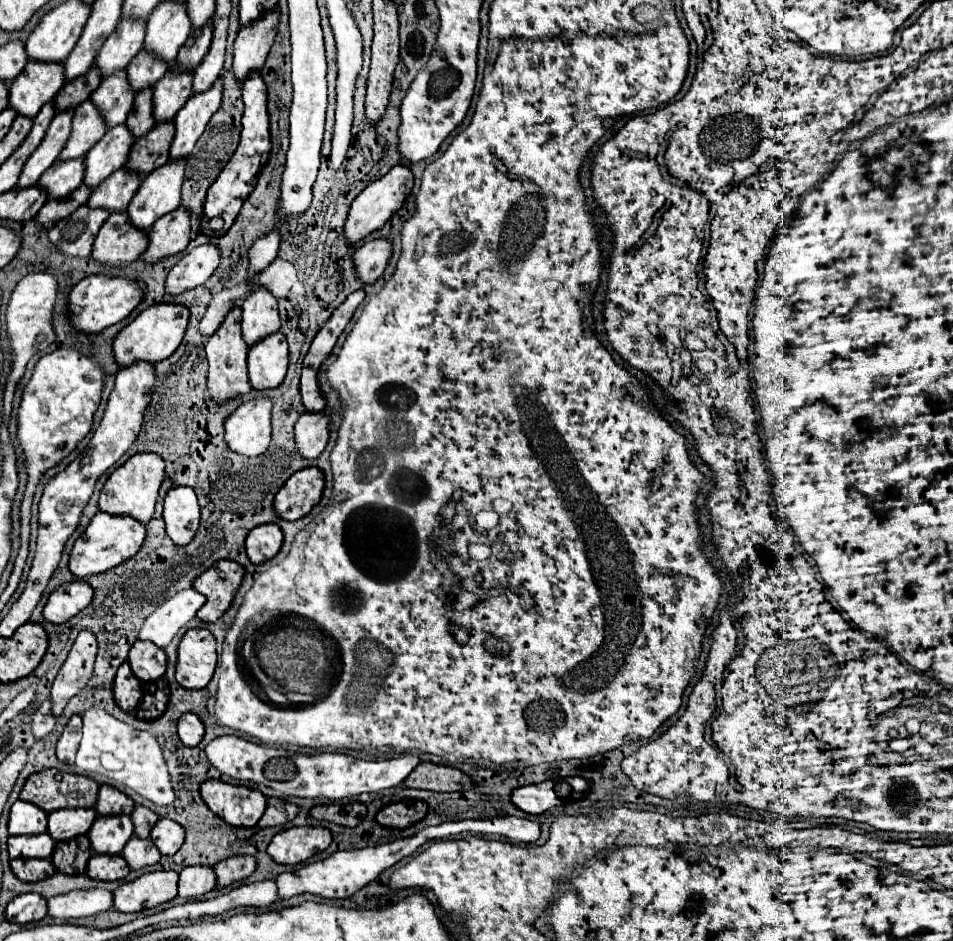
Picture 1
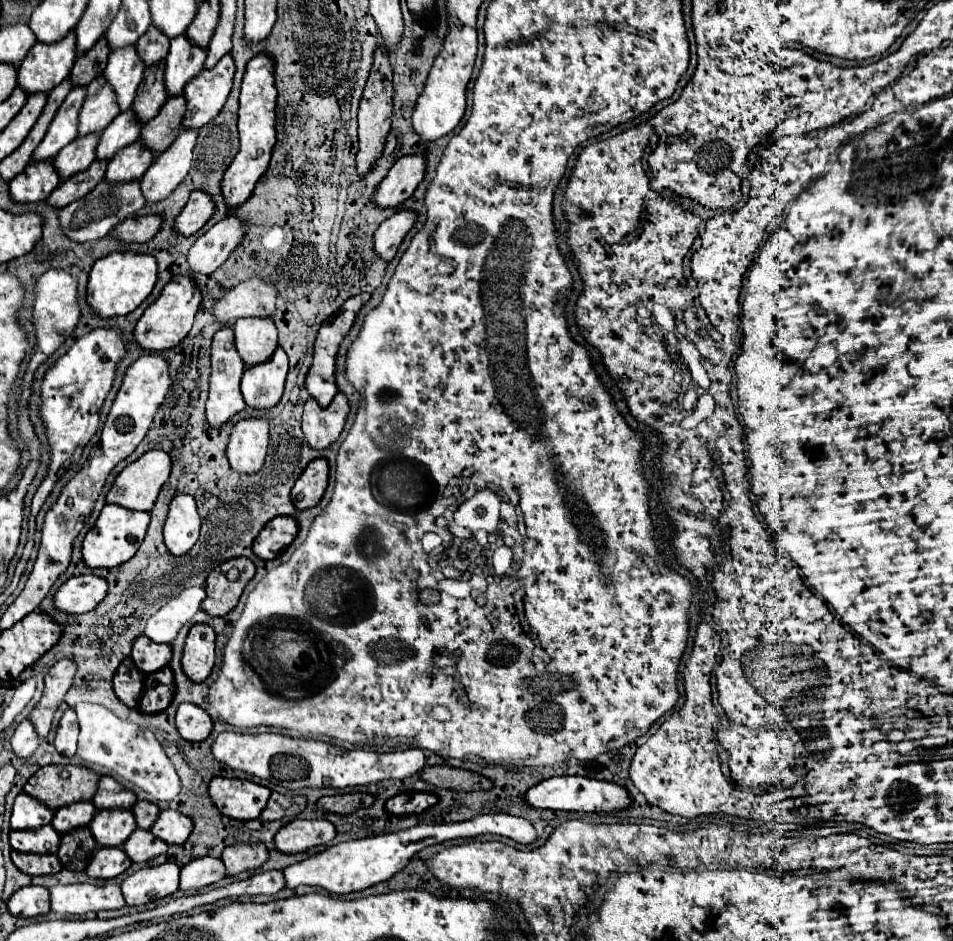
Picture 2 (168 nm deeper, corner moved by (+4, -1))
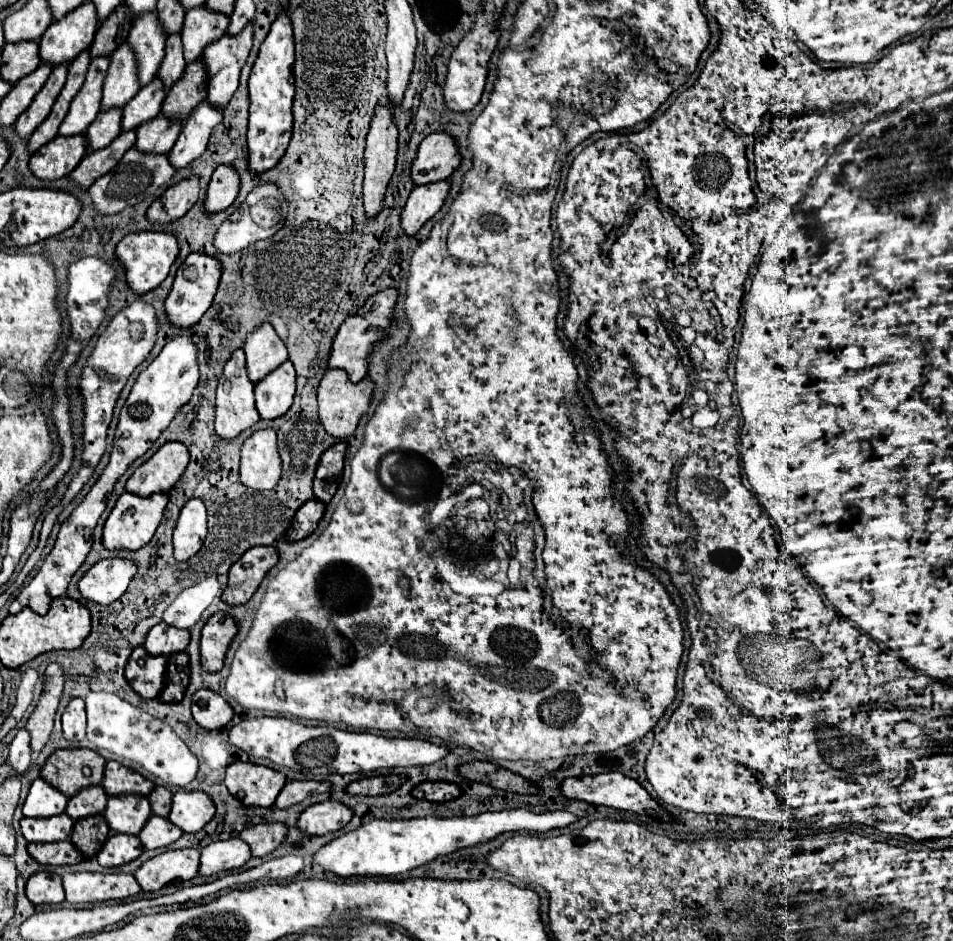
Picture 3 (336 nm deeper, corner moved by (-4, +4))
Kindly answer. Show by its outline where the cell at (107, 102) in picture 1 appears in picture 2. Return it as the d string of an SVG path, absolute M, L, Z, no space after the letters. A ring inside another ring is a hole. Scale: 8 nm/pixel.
M120 47L112 49L106 65L106 79L112 85L112 89L118 95L118 105L122 111L126 111L136 97L136 89L142 81L144 73L144 63L136 53L136 47Z

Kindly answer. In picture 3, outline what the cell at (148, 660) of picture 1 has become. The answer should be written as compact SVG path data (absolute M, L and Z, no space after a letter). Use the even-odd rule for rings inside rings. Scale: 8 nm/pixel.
M160 622L148 632L148 636L144 640L144 648L154 656L170 656L176 652L184 652L188 642L190 642L188 630L172 628L172 626Z

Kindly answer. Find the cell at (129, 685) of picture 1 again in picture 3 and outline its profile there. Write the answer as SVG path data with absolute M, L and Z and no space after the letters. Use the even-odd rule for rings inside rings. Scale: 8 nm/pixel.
M142 646L134 648L126 664L126 680L142 698L156 698L164 686L164 656L150 656Z

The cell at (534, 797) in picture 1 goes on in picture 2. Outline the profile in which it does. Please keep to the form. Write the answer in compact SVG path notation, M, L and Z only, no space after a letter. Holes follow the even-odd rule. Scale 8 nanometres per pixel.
M550 777L538 785L534 785L526 793L526 801L532 807L538 809L554 809L554 811L588 811L588 813L608 813L608 811L620 811L628 809L632 799L628 791L616 783L588 779L588 777Z

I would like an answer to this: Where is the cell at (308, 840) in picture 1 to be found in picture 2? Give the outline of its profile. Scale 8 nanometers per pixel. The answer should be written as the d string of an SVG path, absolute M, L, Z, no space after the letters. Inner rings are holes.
M294 819L276 833L276 847L282 853L300 853L332 841L336 835L328 819Z

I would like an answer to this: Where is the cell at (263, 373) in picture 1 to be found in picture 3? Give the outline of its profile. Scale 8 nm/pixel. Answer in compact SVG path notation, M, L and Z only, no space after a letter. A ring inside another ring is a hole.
M290 360L280 364L276 370L272 370L268 376L264 376L256 388L256 408L262 418L278 418L288 412L292 398L296 390L294 380L294 366Z

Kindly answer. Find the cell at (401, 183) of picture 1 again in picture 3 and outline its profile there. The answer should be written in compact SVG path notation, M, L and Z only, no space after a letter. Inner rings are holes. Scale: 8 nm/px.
M446 132L430 134L418 148L418 154L410 166L412 182L430 184L446 180L460 164L460 154L454 140Z

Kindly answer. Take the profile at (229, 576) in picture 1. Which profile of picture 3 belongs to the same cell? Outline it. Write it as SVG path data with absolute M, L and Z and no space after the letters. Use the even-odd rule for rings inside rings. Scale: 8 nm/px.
M256 546L234 562L228 572L228 586L222 594L222 602L228 606L246 604L260 586L266 572L278 562L278 552L270 546Z

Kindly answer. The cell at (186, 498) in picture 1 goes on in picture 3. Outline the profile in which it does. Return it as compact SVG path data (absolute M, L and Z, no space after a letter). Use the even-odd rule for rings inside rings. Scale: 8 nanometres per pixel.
M192 498L180 510L174 528L174 558L188 560L194 556L206 538L206 506L200 498Z

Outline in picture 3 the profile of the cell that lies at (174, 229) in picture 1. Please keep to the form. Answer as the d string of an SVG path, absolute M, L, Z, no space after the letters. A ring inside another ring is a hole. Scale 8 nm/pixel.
M218 166L212 174L212 180L204 196L204 212L216 214L226 210L236 200L238 188L240 188L240 180L236 170L230 166Z

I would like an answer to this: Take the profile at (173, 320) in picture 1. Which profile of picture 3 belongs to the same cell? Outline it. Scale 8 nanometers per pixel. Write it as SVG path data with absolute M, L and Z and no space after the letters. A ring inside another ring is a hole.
M198 252L190 254L178 268L172 292L168 294L168 298L164 302L168 322L176 328L190 328L190 326L198 324L202 314L212 306L212 300L214 300L214 294L218 288L218 280L220 280L220 264L216 258L210 258L210 256L198 254Z

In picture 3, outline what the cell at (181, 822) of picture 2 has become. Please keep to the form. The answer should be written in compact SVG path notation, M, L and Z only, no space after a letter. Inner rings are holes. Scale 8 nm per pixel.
M178 790L172 796L172 810L168 820L180 826L182 832L198 832L212 820L214 812L216 810L208 794Z

